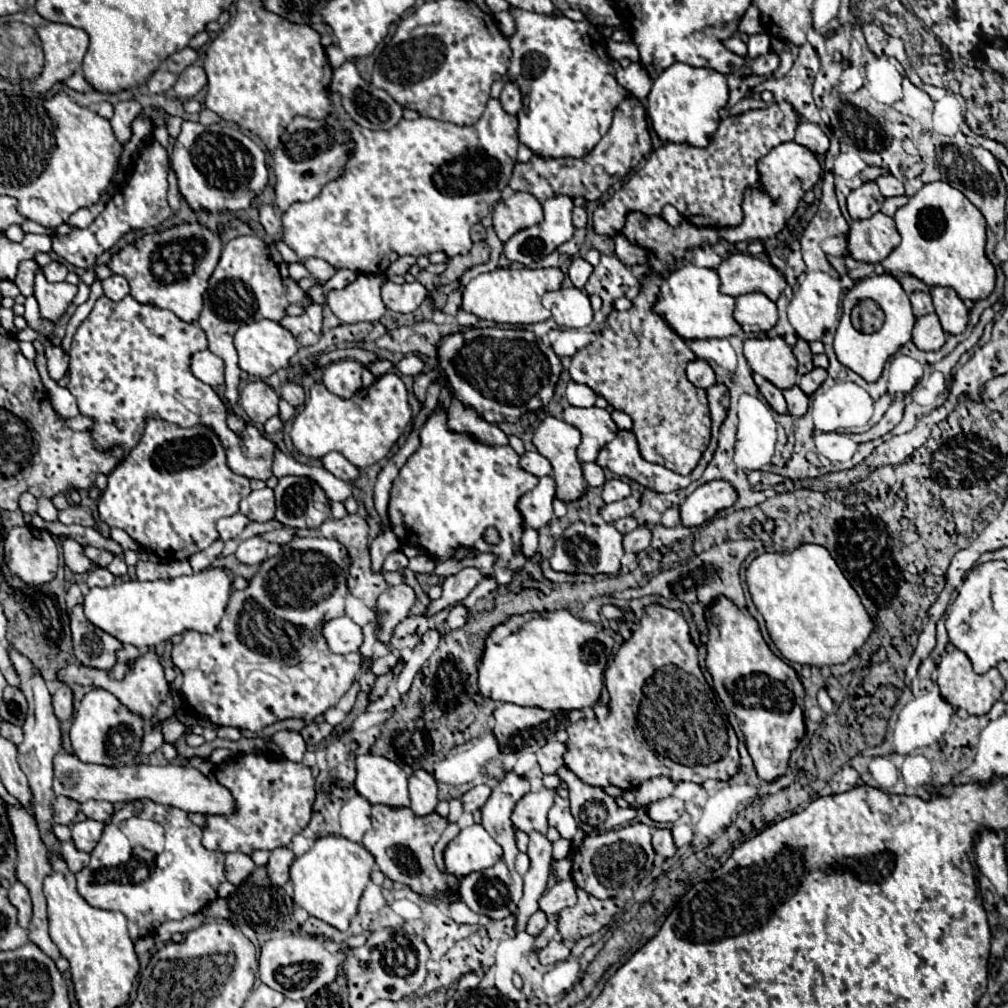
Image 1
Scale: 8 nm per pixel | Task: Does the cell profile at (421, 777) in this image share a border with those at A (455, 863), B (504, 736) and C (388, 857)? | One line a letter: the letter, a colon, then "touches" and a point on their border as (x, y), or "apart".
A: apart
B: apart
C: touches (420, 815)

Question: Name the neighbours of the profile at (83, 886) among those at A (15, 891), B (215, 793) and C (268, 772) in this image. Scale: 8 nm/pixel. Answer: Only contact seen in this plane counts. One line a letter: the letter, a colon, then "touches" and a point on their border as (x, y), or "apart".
A: apart
B: touches (157, 803)
C: touches (207, 847)

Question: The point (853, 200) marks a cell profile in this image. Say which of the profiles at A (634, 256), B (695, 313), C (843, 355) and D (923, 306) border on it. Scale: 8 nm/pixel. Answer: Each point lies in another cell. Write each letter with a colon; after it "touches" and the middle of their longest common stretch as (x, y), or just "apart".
A: apart
B: apart
C: apart
D: apart

